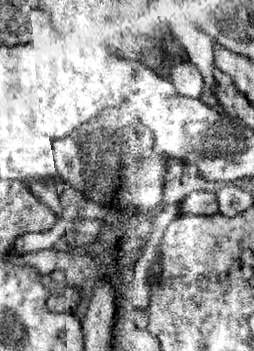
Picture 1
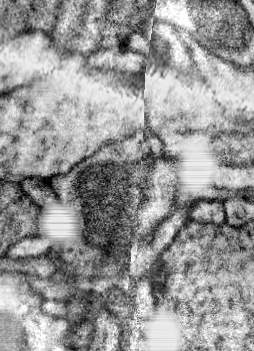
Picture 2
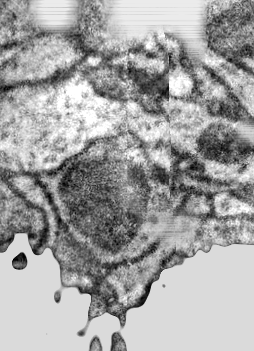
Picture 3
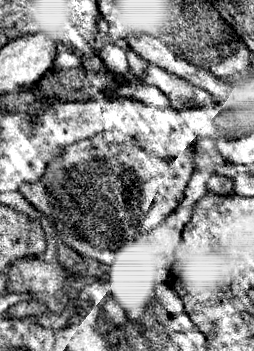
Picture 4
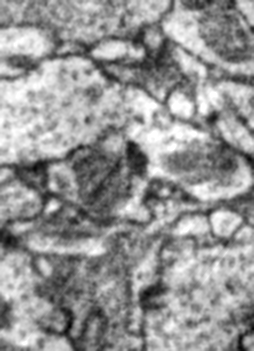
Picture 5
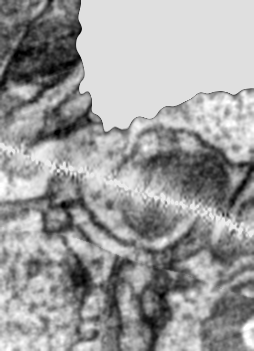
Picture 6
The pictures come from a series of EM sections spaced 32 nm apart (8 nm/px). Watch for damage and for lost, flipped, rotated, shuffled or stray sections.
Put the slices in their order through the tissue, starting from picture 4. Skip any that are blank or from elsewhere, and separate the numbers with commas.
4, 6, 3, 2, 1, 5

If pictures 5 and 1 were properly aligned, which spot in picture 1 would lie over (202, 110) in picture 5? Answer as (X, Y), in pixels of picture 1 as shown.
(208, 90)

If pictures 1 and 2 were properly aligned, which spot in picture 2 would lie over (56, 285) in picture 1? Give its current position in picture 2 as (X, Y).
(54, 289)

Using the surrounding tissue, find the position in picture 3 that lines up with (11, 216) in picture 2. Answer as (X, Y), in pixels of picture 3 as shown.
(2, 214)

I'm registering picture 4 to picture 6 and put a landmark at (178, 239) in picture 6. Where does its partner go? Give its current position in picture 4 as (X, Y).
(91, 257)

